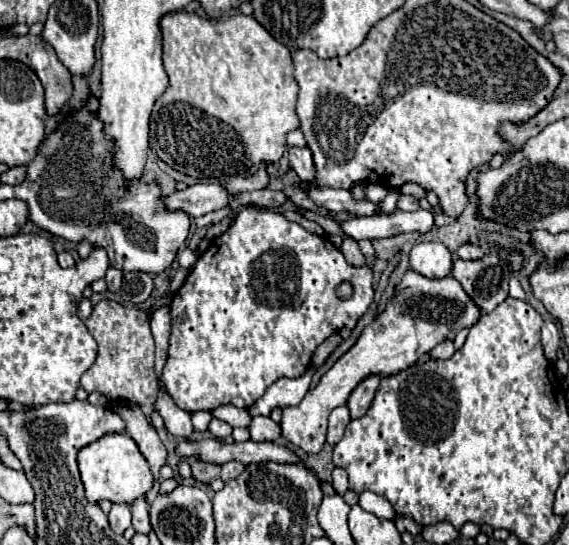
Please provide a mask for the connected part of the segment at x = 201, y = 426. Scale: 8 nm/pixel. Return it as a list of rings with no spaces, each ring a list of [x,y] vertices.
[[[196,411],[191,414],[193,416],[193,426],[197,432],[205,432],[208,430],[208,424],[211,421],[212,414],[208,411]]]

